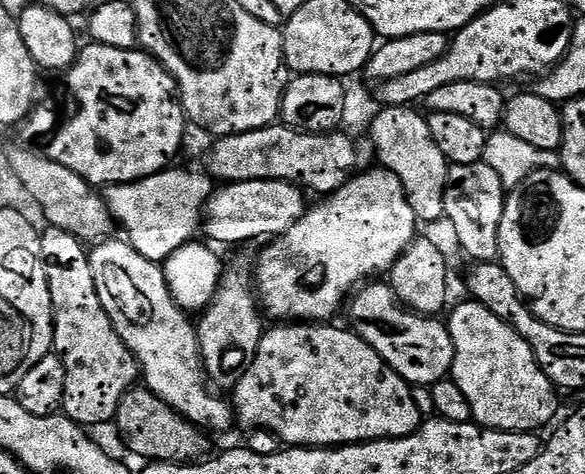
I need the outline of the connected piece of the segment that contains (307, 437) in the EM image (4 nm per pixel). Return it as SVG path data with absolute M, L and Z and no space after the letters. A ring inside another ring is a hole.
M272 325L260 338L260 344L255 355L251 356L248 368L244 376L236 383L236 399L234 398L234 415L248 427L261 427L272 435L281 439L281 444L288 447L347 447L354 443L374 443L378 439L405 439L419 429L422 416L418 405L414 405L412 387L401 377L392 366L388 364L365 339L361 339L355 330L343 331L340 327L328 327L332 325Z

